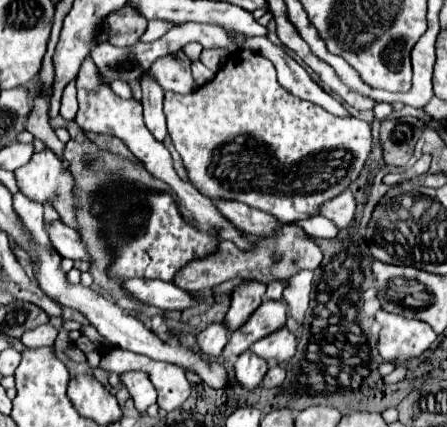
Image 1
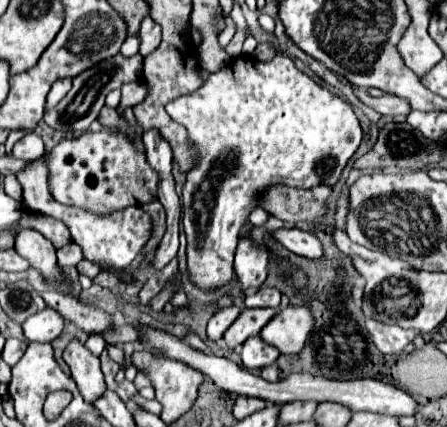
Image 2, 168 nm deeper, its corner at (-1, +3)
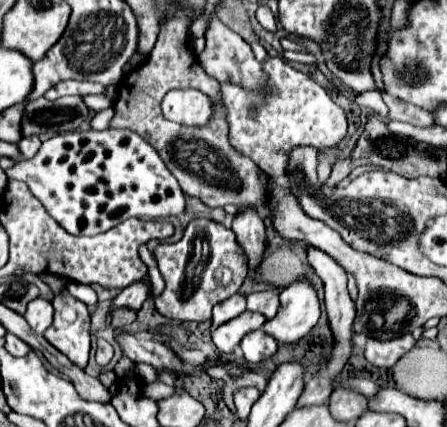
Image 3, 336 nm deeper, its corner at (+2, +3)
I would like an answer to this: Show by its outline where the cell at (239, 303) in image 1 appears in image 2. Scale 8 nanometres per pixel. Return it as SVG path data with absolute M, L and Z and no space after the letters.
M242 238L234 256L234 272L242 286L242 292L258 290L268 276L268 252L254 244L250 238Z

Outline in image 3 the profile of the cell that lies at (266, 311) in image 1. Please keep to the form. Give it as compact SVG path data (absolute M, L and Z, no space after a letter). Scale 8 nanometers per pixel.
M245 310L245 312L239 314L237 318L233 318L233 320L221 324L219 328L215 328L215 330L211 332L211 338L213 338L213 344L215 344L221 352L231 354L245 334L249 334L251 330L261 328L263 324L265 324L265 316L263 316L263 314Z

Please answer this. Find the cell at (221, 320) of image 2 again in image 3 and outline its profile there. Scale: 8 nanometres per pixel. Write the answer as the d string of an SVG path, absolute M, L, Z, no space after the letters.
M233 294L229 296L227 300L223 300L221 304L217 304L213 308L213 328L225 324L227 320L233 320L235 316L239 316L241 312L245 312L247 308L247 302L245 302L245 296L243 294Z

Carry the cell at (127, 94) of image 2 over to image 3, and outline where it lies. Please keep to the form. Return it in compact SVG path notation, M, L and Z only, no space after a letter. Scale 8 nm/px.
M113 108L99 110L99 112L95 112L95 116L91 118L91 122L89 122L89 128L91 128L91 130L105 130L105 128L109 126L111 118L113 118Z

